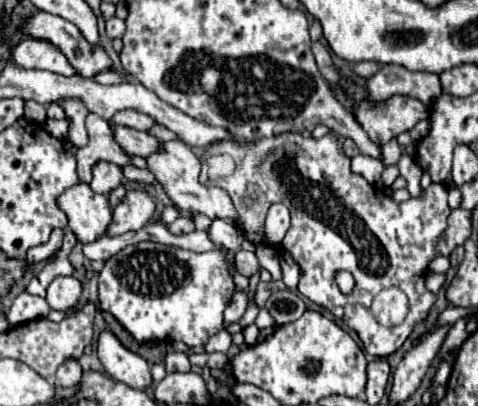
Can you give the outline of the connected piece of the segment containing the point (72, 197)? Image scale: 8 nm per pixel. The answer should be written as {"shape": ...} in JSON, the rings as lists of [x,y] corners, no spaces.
{"shape":[[[79,182],[59,196],[59,208],[67,214],[69,230],[87,244],[103,236],[111,224],[111,208],[103,194],[95,194],[89,184]]]}

